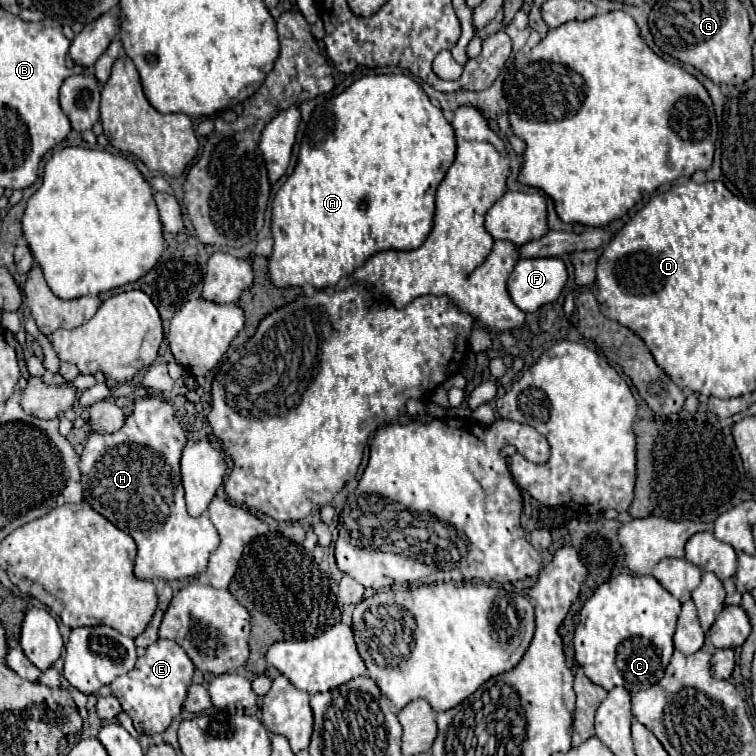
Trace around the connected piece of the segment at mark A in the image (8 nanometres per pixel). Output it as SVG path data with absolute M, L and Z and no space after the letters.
M406 74L364 76L342 94L316 106L312 122L306 124L296 168L272 202L274 250L268 258L272 284L276 288L302 284L318 290L332 288L376 252L418 248L432 230L434 194L454 162L454 154L454 128Z

